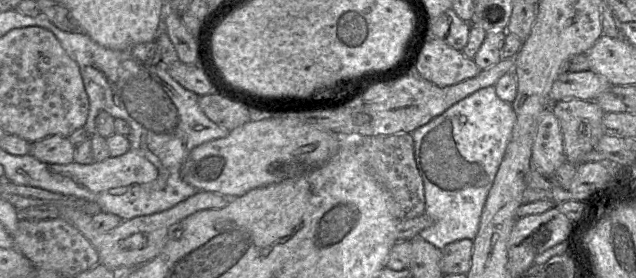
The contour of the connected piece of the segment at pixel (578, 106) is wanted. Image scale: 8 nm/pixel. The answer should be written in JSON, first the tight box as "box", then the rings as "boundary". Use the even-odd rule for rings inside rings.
{"box":[551,98,605,165],"boundary":[[[577,98],[555,102],[551,109],[561,128],[566,161],[574,165],[580,164],[584,155],[592,151],[605,134],[603,129],[605,112],[596,101]]]}

